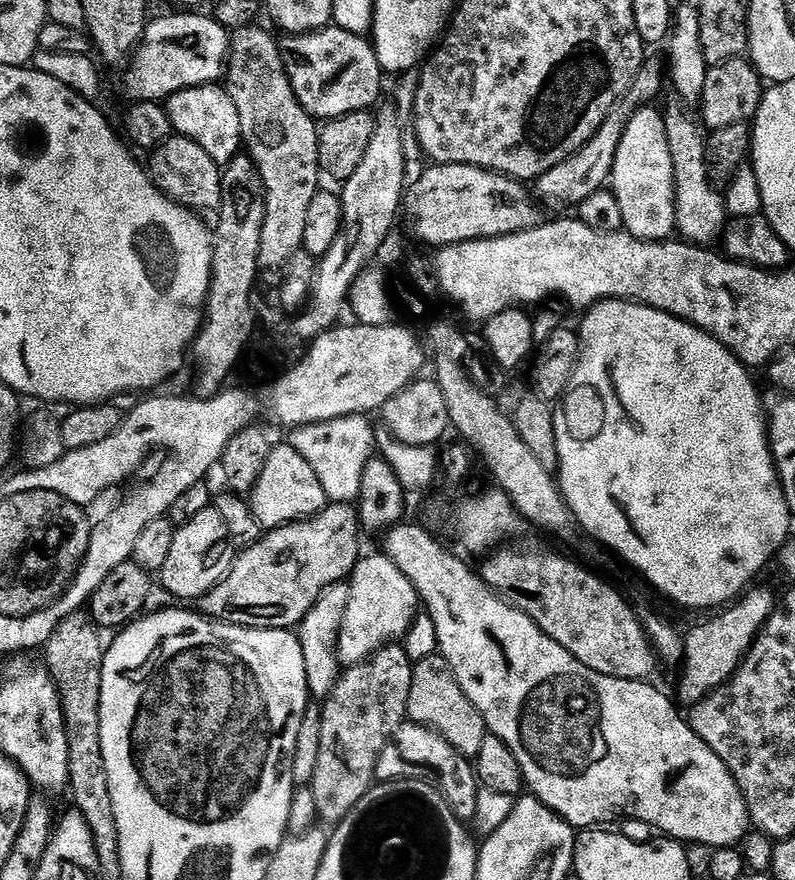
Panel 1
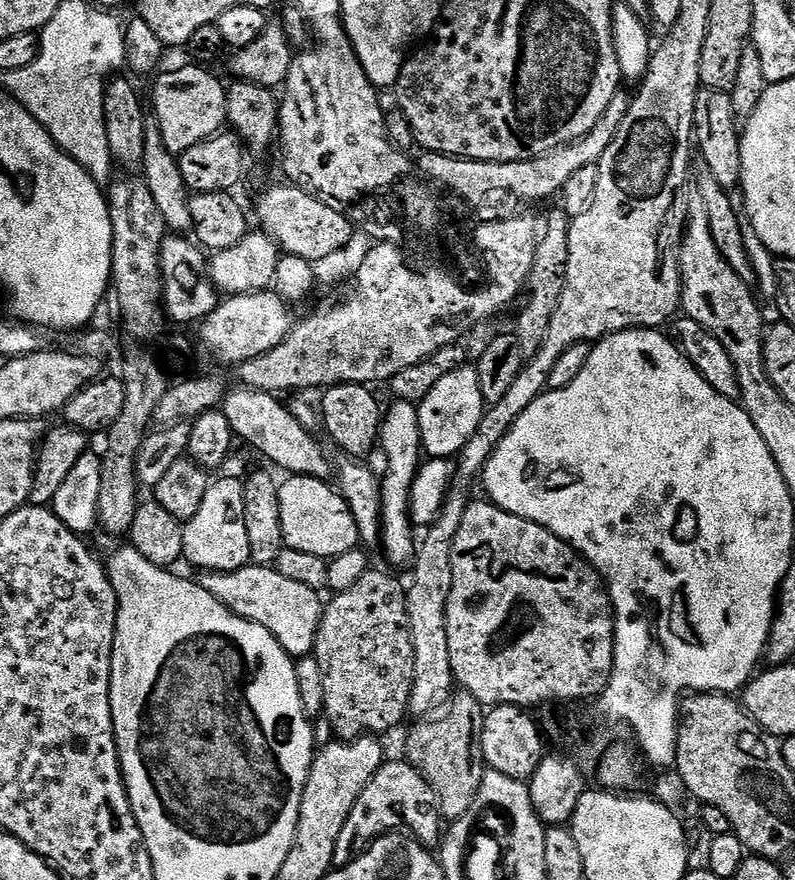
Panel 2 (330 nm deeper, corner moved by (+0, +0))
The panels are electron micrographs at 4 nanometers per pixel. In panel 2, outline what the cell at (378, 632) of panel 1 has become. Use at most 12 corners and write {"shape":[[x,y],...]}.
{"shape":[[272,566],[198,583],[282,650],[313,655],[321,593]]}

